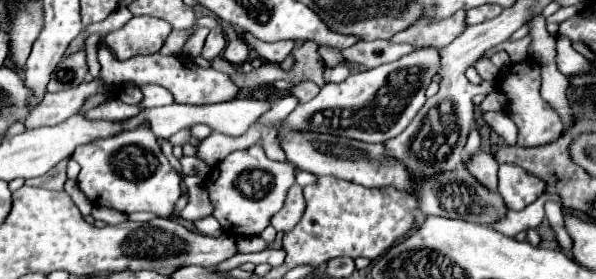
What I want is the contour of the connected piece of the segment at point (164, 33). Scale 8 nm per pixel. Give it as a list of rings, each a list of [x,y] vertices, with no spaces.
[[[132,17],[122,29],[104,37],[104,43],[118,59],[130,59],[134,55],[156,53],[164,45],[172,27],[168,21],[158,17]]]

